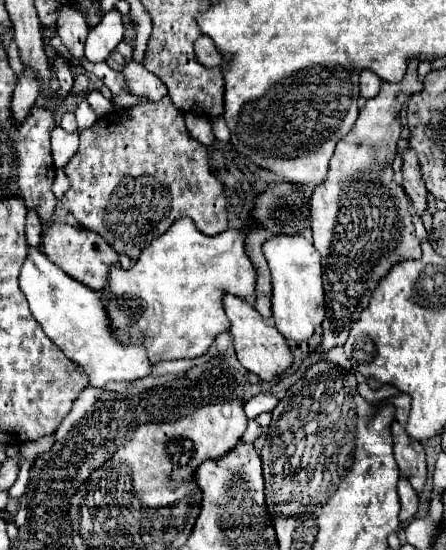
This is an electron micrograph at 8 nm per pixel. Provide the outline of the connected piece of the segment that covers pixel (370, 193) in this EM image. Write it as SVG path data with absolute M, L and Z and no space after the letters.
M419 59L409 63L401 83L383 83L379 95L367 99L353 129L337 143L327 179L311 193L313 245L321 255L325 303L329 303L327 317L321 323L325 331L317 347L319 353L345 345L351 325L367 307L371 287L375 287L395 261L421 257L421 243L409 217L407 195L393 183L391 169L401 131L401 105L407 95L423 89L423 83L417 79L417 63Z

